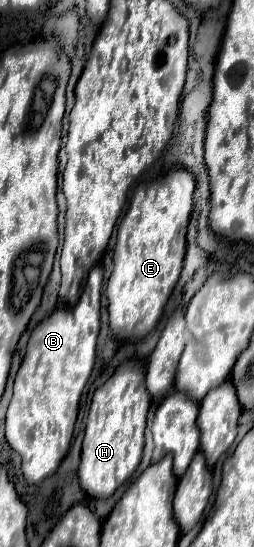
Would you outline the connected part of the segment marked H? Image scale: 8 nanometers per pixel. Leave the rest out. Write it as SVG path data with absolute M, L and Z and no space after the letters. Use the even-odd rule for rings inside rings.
M127 360L117 366L113 376L95 390L79 466L81 488L93 498L109 498L125 480L131 478L143 456L143 432L149 412L149 392L145 390L145 366Z

